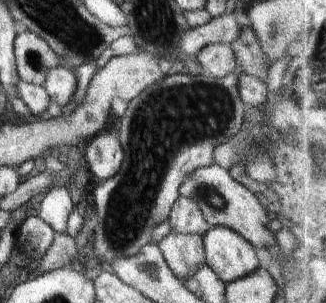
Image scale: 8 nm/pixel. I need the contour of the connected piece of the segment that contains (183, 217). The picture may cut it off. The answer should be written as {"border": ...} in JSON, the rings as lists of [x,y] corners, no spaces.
{"border":[[[184,196],[178,197],[174,202],[167,221],[170,223],[171,231],[178,233],[201,236],[211,228],[196,202]]]}

